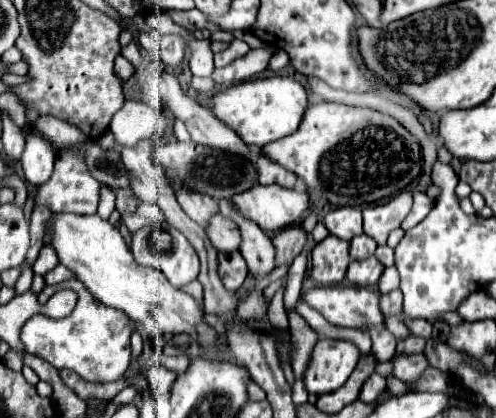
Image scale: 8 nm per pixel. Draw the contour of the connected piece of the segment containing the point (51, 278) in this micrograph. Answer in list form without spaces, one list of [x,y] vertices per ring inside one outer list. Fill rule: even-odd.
[[[57,265],[55,269],[51,269],[47,275],[43,275],[45,277],[45,283],[47,285],[55,285],[55,283],[61,283],[61,281],[65,281],[65,279],[71,279],[71,277],[75,277],[67,267],[63,267],[63,265]]]

